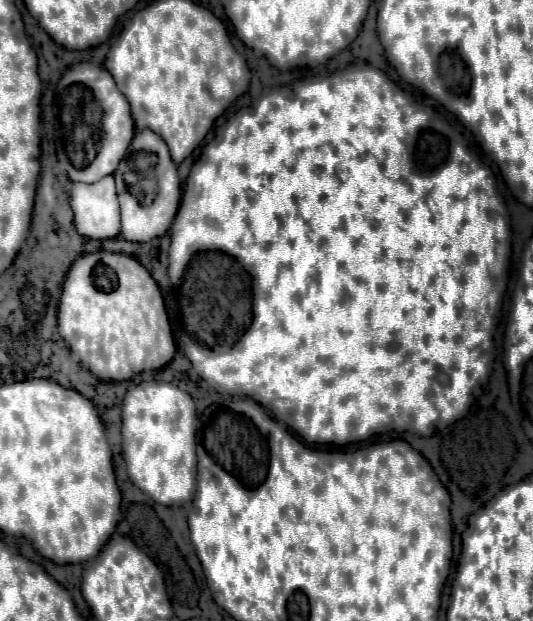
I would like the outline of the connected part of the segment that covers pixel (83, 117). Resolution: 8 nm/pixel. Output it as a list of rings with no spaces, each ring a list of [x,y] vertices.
[[[92,61],[72,65],[59,80],[58,91],[64,101],[60,103],[64,111],[64,123],[68,125],[66,143],[60,147],[60,167],[72,181],[82,183],[92,183],[100,177],[112,175],[134,137],[130,103],[118,91],[112,75],[102,65]]]

